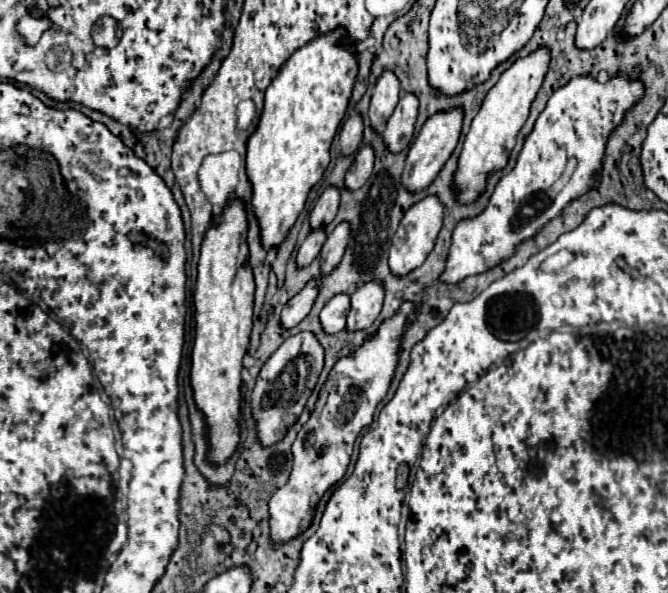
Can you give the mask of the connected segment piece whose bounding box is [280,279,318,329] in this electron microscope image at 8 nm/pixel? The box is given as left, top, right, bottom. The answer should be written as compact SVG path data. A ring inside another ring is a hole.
M312 279L298 295L294 295L286 307L282 309L282 315L280 315L280 327L282 329L292 329L296 327L312 309L314 301L316 301L316 295L318 295L318 289L316 289L316 281Z

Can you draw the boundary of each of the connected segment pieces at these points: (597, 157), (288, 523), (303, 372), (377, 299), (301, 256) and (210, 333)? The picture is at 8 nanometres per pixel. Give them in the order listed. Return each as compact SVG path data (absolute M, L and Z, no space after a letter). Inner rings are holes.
M624 75L612 77L606 83L578 77L560 87L536 119L534 131L526 137L516 167L498 181L486 211L476 219L460 221L454 229L450 255L440 281L458 283L468 275L492 269L508 259L518 243L534 237L544 223L558 217L572 199L596 187L606 141L612 129L622 123L624 111L628 111L642 93L644 85L640 81L630 81ZM570 159L576 161L570 181L558 193L548 191L560 179Z
M404 303L394 317L386 319L380 325L380 329L370 341L366 341L352 355L342 357L332 367L314 413L310 415L308 423L298 431L298 437L292 445L294 465L290 479L272 495L268 503L270 541L274 545L302 535L310 527L314 519L314 509L322 495L344 477L358 433L362 431L362 427L368 427L372 423L376 405L386 397L396 369L396 351L400 345L400 337L404 335L406 325L414 321L414 317L414 303Z
M302 331L290 339L286 339L278 351L264 363L256 377L256 385L252 391L252 419L256 423L256 437L262 447L270 447L286 435L286 431L300 417L316 381L324 365L324 349L318 339Z
M366 283L358 291L350 295L350 311L348 311L348 325L346 331L362 331L368 329L374 319L380 315L384 299L384 289L380 283Z
M316 229L312 231L306 241L300 245L298 249L298 255L296 255L296 265L298 267L308 267L318 255L320 255L320 249L326 241L326 235L324 235L324 229Z
M234 197L230 199L230 205L222 209L220 221L206 231L206 237L200 249L200 261L198 261L198 279L196 279L196 291L194 291L196 339L194 339L194 349L192 349L190 381L194 389L194 401L206 417L212 463L224 463L238 445L238 413L240 413L240 385L242 385L240 371L242 371L242 357L250 341L252 309L254 309L254 275L248 263L246 235L248 235L246 203Z

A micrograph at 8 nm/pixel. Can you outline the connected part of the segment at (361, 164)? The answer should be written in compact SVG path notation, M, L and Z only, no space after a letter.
M364 145L356 153L356 159L354 159L350 171L346 173L346 179L344 179L346 189L350 189L350 191L360 189L368 181L372 167L374 167L374 151L372 151L370 145Z

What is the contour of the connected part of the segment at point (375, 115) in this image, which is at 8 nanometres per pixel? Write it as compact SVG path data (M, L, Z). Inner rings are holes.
M386 71L378 79L378 83L374 87L372 101L370 101L370 111L368 111L372 129L376 133L382 133L384 131L386 121L392 115L394 107L398 105L398 101L400 101L400 85L398 85L398 79L394 77L392 71Z

